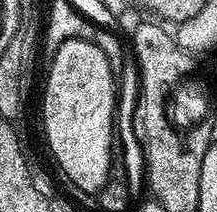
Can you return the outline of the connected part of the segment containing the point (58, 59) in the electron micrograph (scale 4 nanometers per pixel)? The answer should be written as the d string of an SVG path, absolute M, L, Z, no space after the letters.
M66 39L56 48L50 59L50 72L46 75L46 88L42 91L42 127L46 130L46 143L54 154L60 170L78 191L97 193L108 181L110 152L116 147L116 118L114 119L115 71L108 65L101 49L88 41Z

